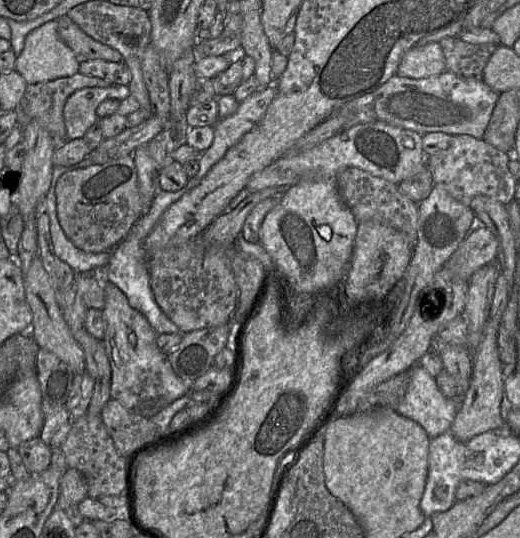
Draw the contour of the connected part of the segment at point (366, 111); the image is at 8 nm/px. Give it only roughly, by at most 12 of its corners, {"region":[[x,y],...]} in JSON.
{"region":[[450,71],[397,74],[334,114],[483,139],[500,93]]}

